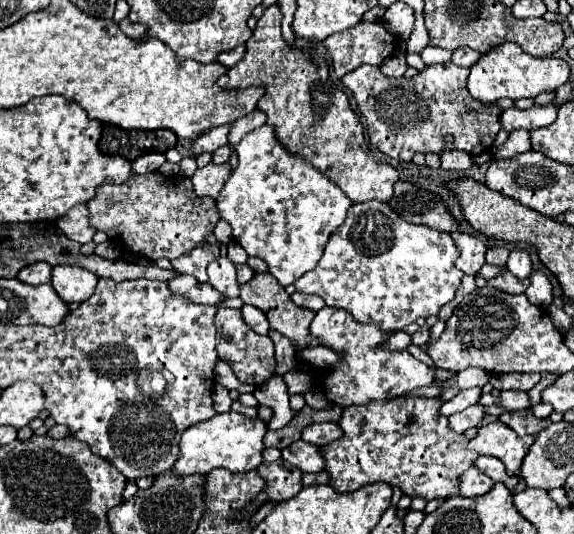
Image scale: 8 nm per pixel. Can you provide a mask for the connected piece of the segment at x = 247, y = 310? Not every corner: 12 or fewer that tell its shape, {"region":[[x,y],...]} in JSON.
{"region":[[251,305],[241,309],[243,321],[259,335],[269,333],[267,317]]}

